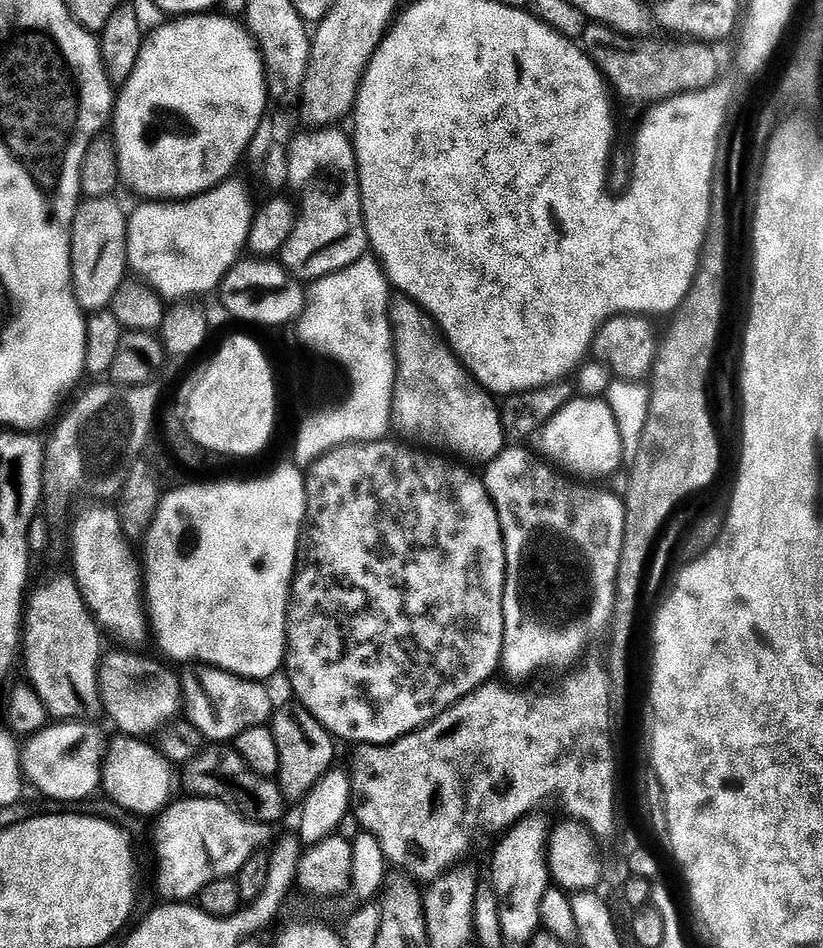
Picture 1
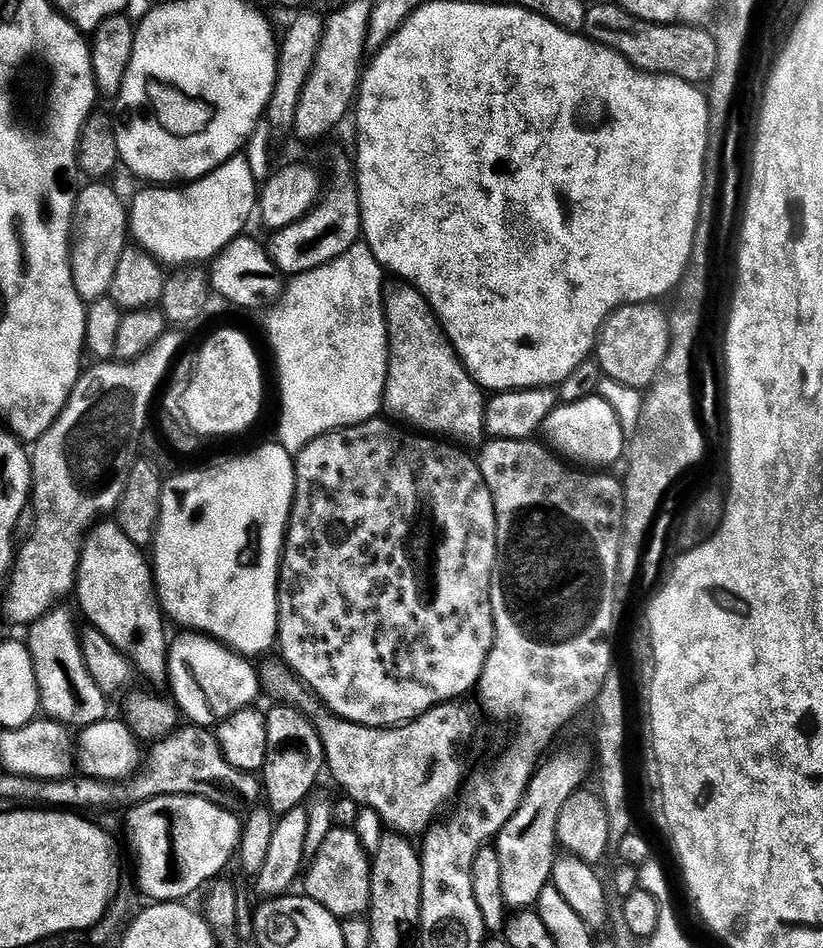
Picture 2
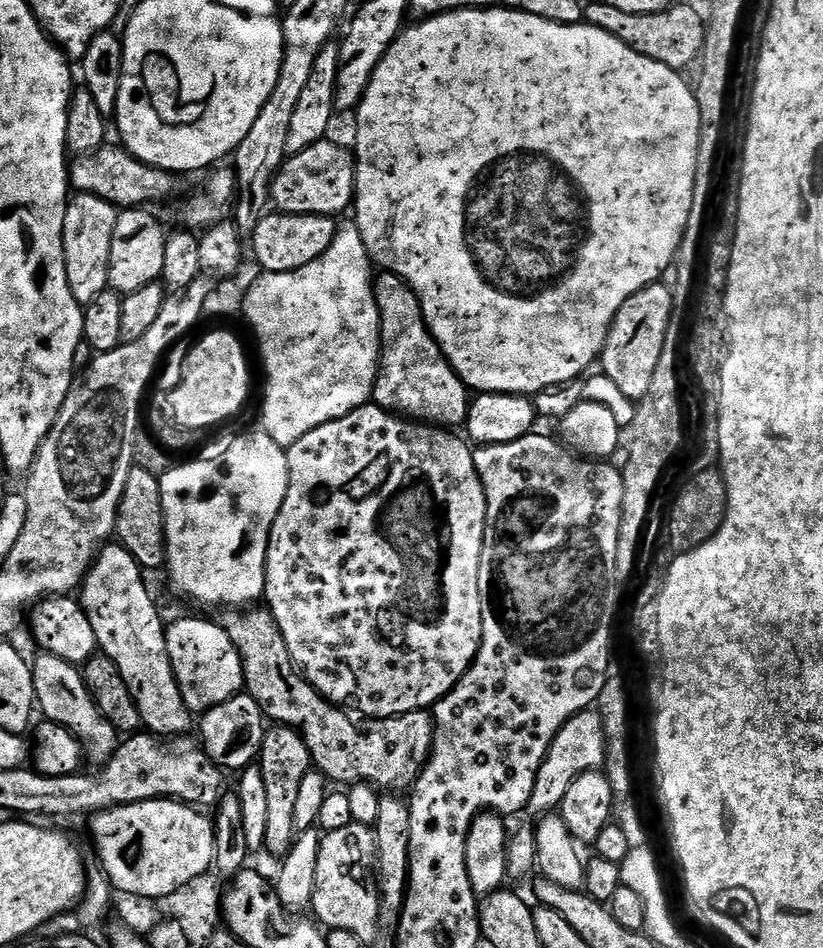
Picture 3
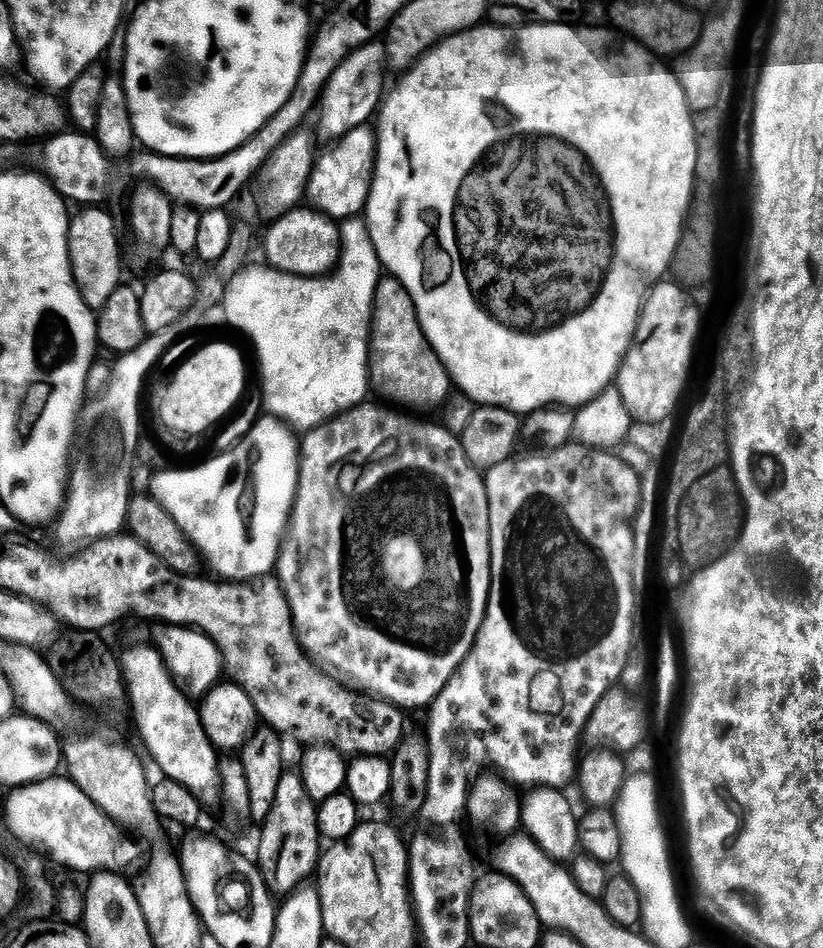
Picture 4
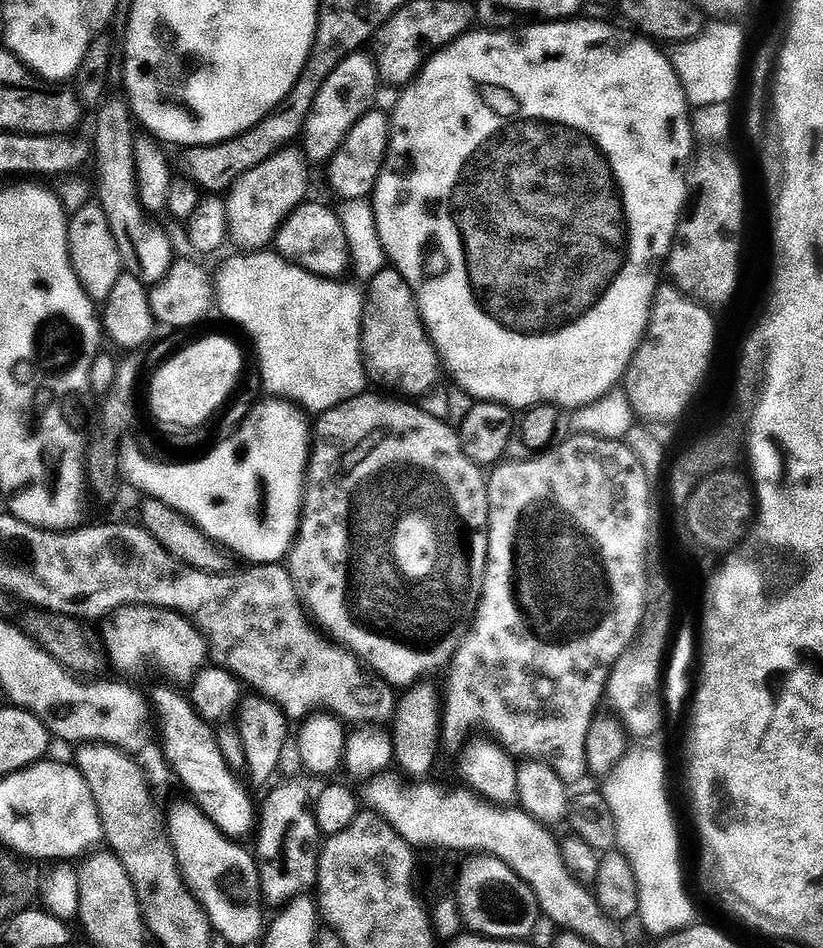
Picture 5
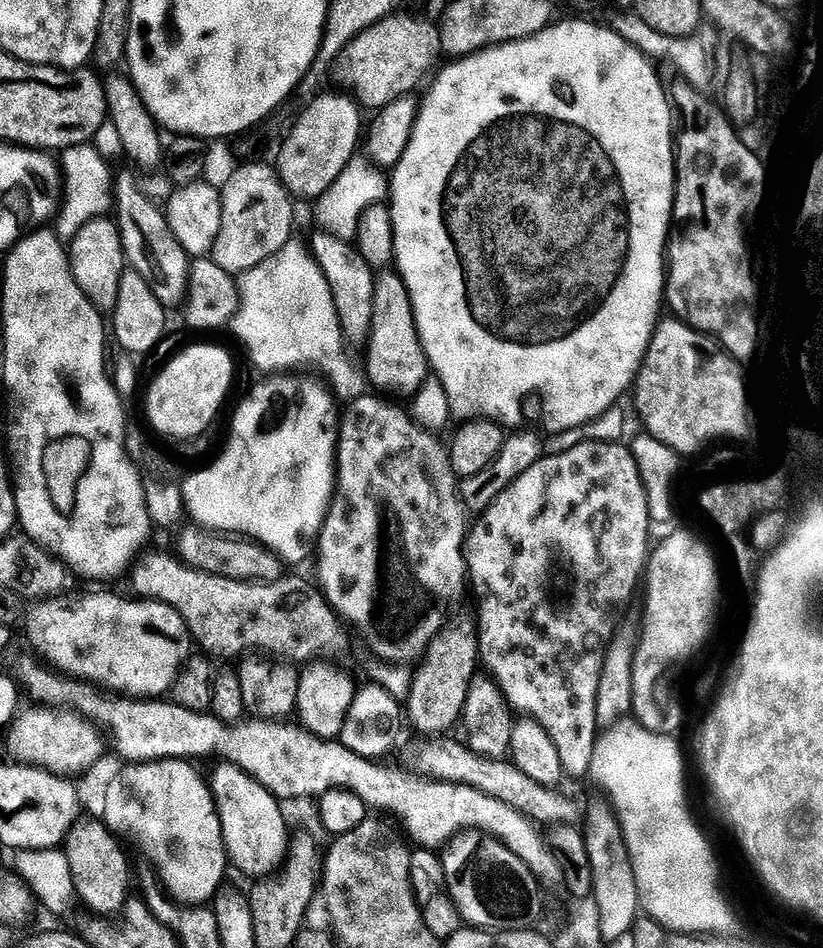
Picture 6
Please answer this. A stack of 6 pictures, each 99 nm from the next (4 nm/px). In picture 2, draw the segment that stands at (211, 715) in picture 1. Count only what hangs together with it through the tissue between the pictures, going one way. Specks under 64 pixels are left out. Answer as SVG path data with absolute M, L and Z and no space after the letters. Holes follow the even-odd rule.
M180 635L184 636L173 639L168 649L167 683L172 684L170 696L177 709L187 719L189 716L195 727L211 729L221 722L231 721L235 712L250 707L262 696L260 673L251 659L237 655L211 636Z

